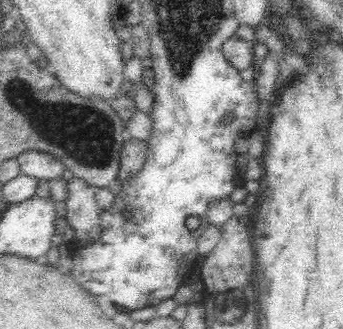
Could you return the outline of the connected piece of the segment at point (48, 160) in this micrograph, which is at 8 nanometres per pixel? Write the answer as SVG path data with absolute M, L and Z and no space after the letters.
M28 150L18 154L19 171L38 180L55 180L62 177L64 163L47 152Z

